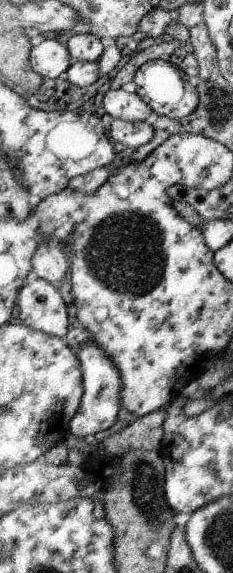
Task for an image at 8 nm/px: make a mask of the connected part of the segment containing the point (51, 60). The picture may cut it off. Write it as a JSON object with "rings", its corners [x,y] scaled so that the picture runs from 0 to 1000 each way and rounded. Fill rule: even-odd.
{"rings":[[[249,68],[193,70],[137,91],[133,113],[202,134],[262,134],[318,108],[288,77],[262,79]]]}

